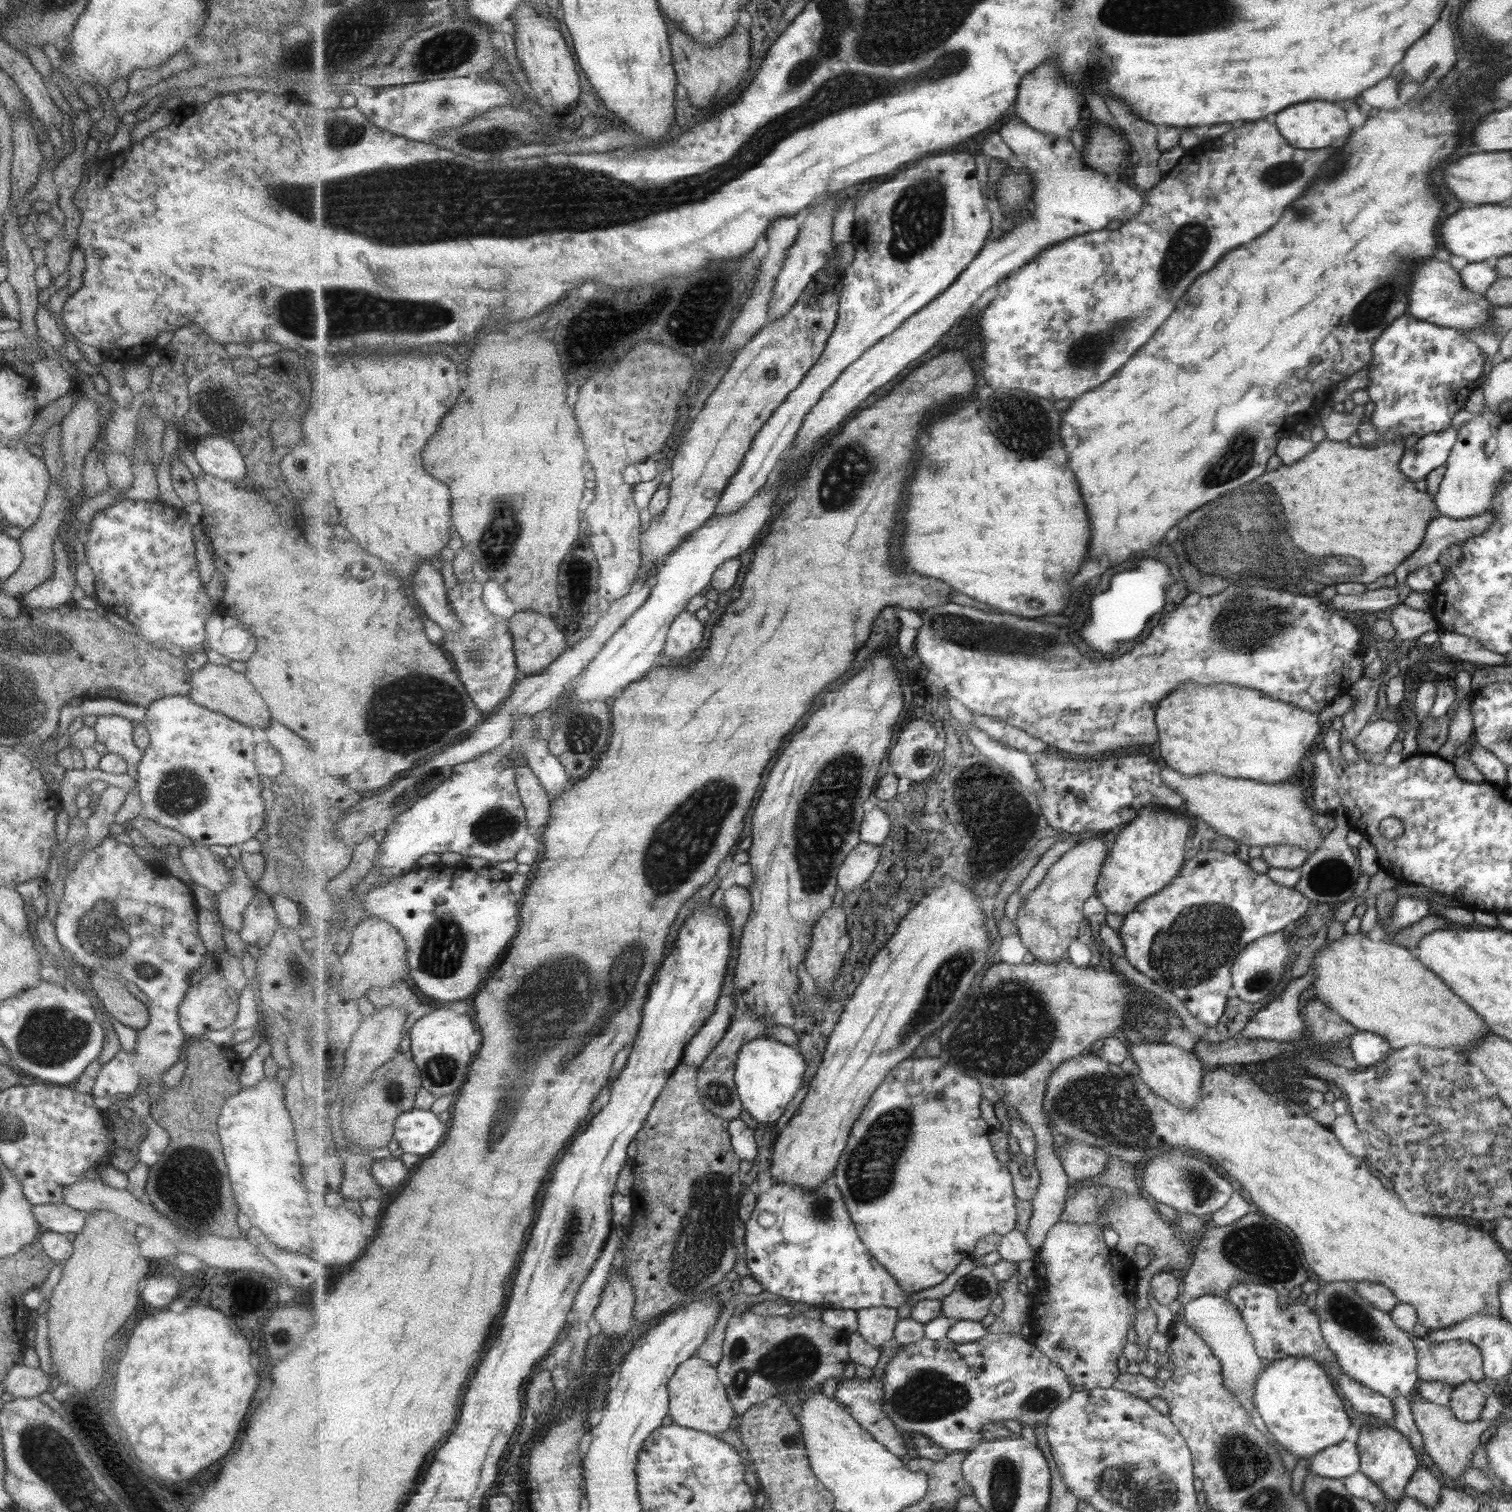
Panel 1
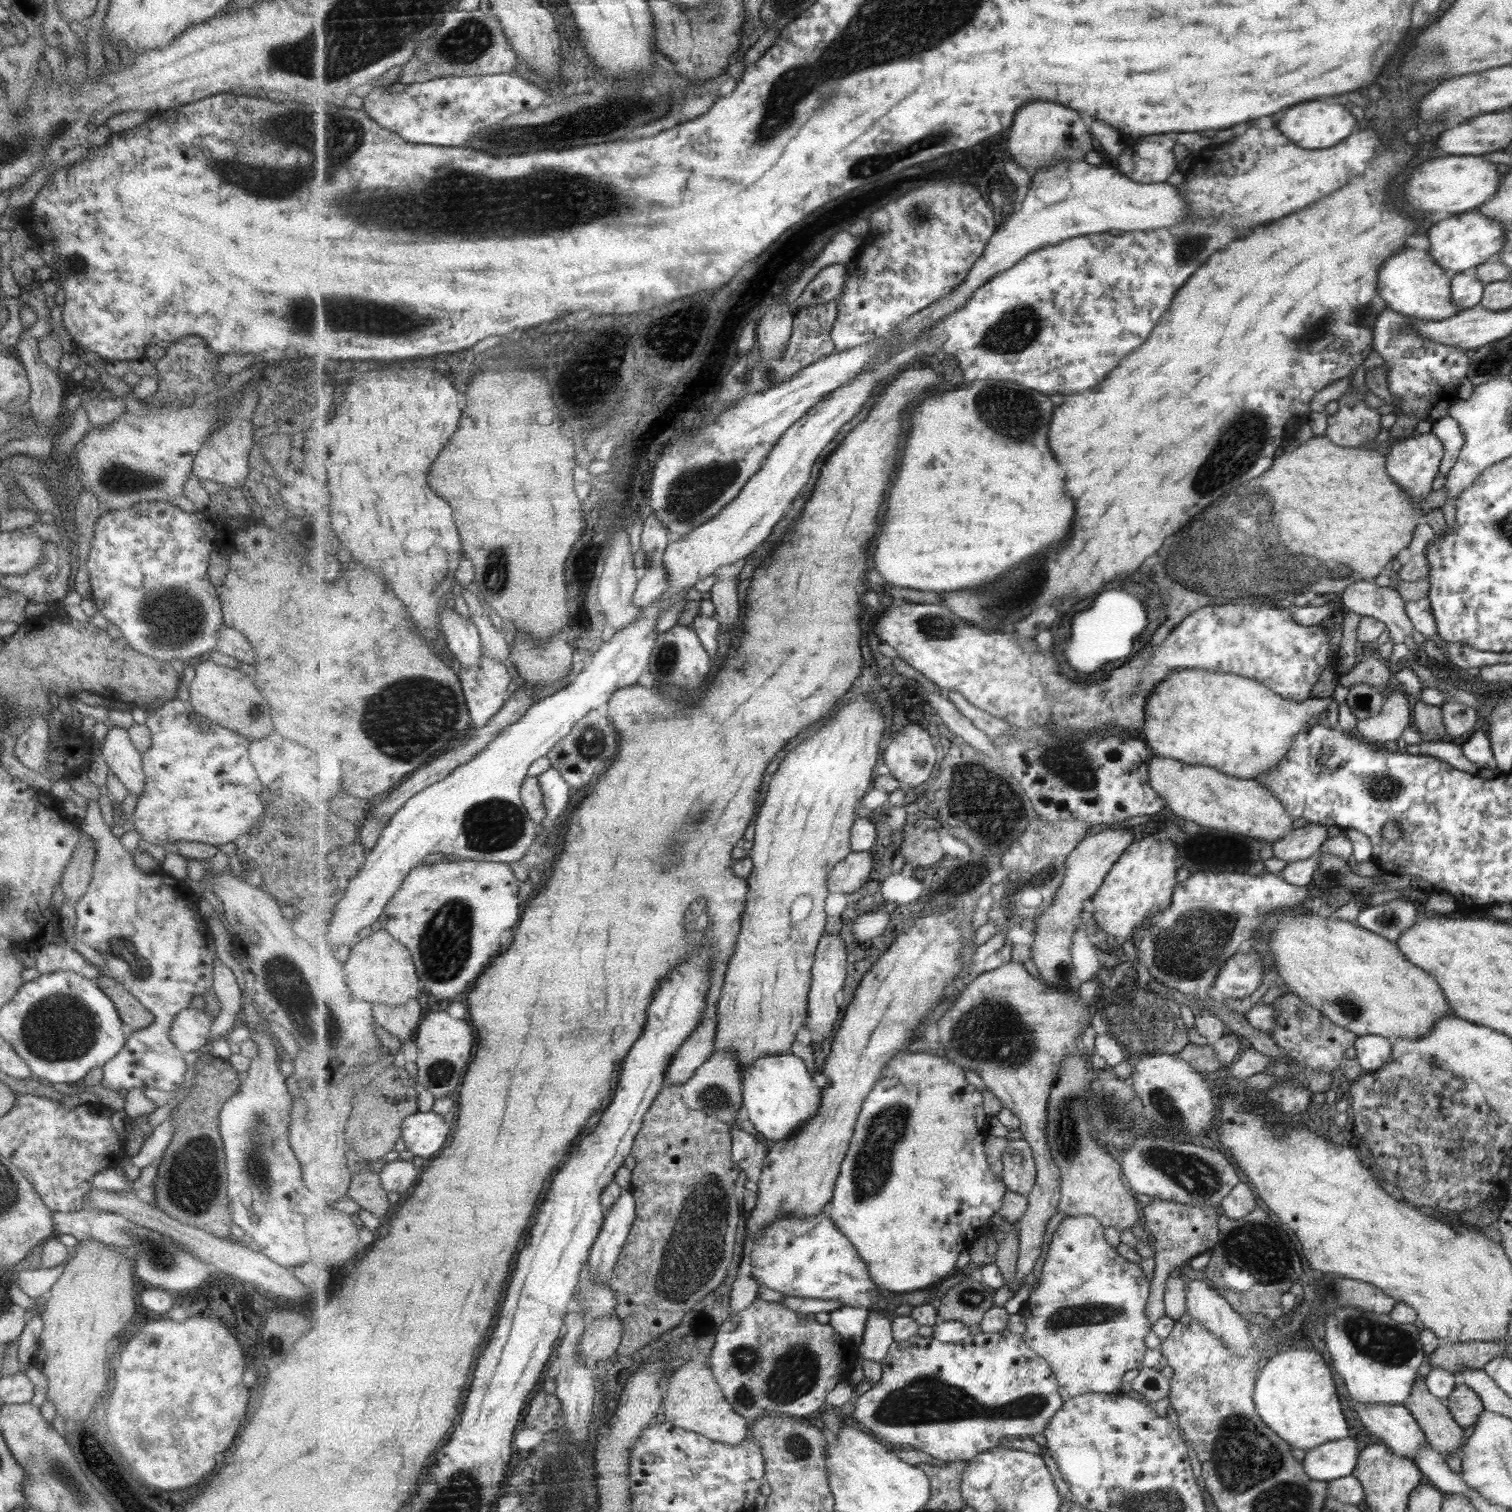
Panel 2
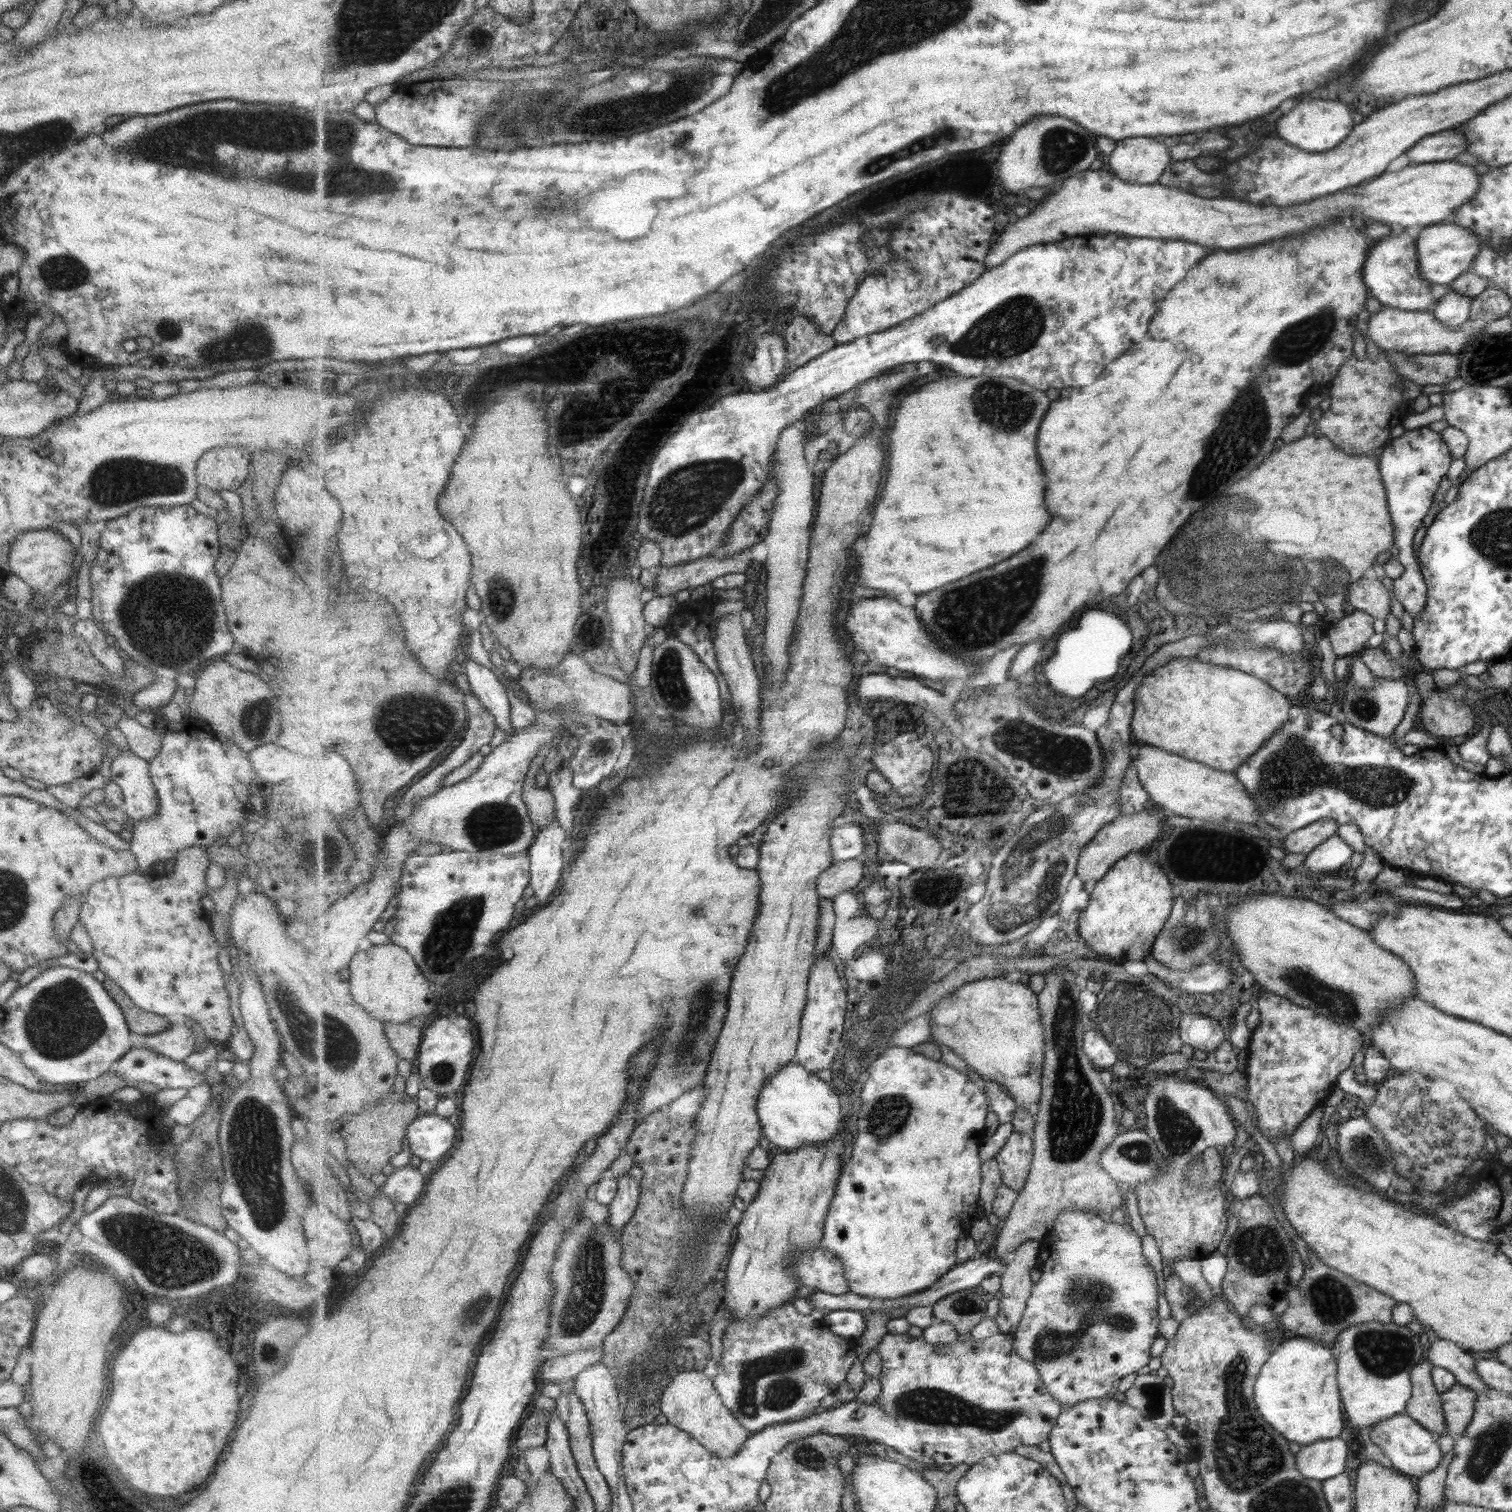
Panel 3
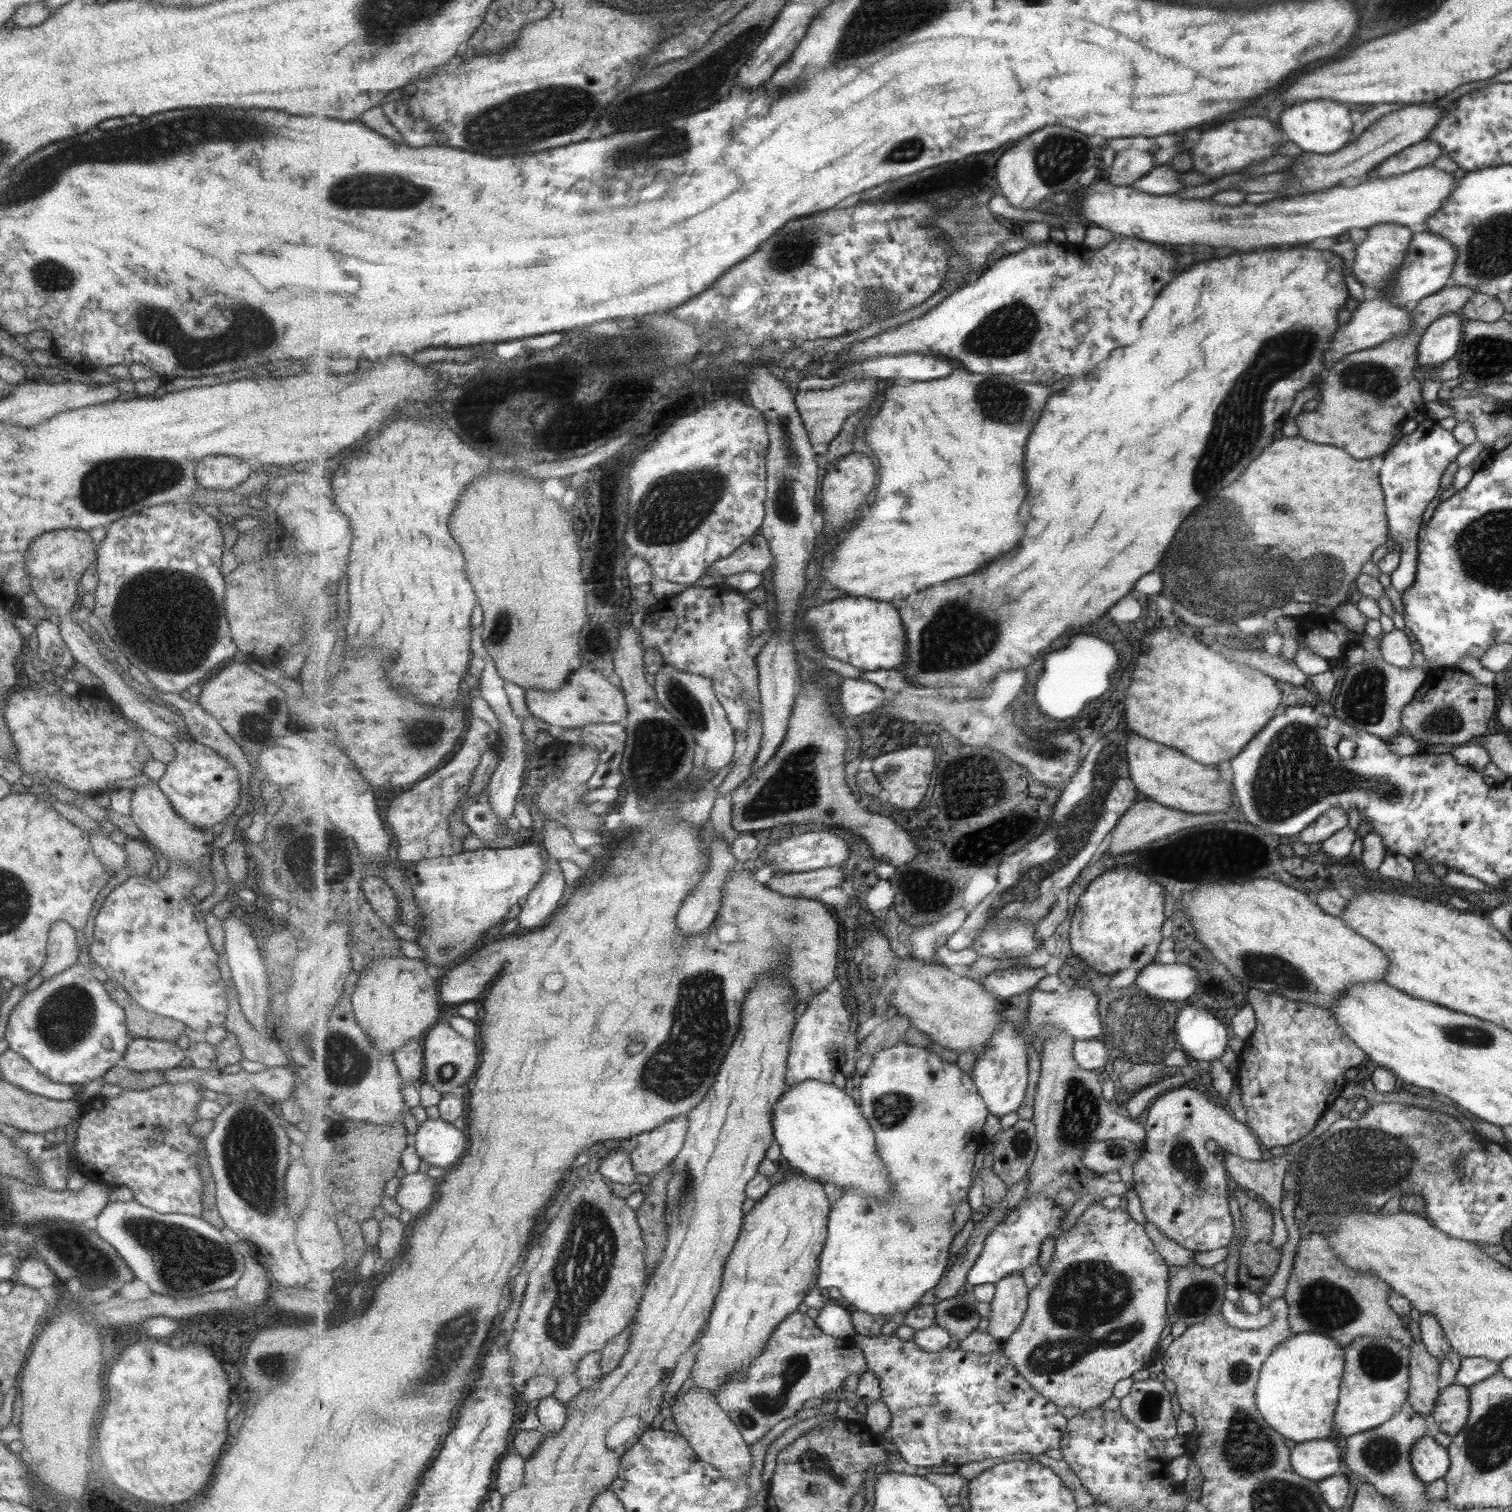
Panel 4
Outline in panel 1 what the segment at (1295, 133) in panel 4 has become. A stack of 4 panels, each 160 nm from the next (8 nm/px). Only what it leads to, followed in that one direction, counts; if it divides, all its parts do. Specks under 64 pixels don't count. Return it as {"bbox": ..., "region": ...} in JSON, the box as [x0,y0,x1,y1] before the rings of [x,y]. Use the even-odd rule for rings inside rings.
{"bbox":[1273,102,1349,150],"region":[[[1301,102],[1299,106],[1289,106],[1287,110],[1281,110],[1273,122],[1275,126],[1279,126],[1279,134],[1283,134],[1283,138],[1289,142],[1290,146],[1300,150],[1325,148],[1335,138],[1345,136],[1349,132],[1343,110],[1329,102]]]}

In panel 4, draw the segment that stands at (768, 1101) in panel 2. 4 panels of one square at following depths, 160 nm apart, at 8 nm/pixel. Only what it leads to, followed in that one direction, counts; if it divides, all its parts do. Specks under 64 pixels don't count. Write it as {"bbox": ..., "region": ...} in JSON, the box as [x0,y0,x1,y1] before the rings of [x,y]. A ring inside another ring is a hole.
{"bbox":[773,1080,890,1201],"region":[[[807,1080],[799,1086],[787,1088],[779,1102],[775,1104],[775,1116],[773,1123],[776,1143],[780,1146],[782,1156],[798,1172],[811,1178],[819,1179],[822,1183],[832,1182],[841,1186],[843,1192],[857,1189],[866,1197],[875,1197],[886,1201],[890,1193],[888,1172],[883,1170],[881,1158],[877,1153],[877,1139],[875,1130],[871,1128],[869,1121],[863,1117],[861,1106],[855,1104],[851,1096],[847,1096],[841,1087],[834,1083],[819,1082],[819,1080]]]}

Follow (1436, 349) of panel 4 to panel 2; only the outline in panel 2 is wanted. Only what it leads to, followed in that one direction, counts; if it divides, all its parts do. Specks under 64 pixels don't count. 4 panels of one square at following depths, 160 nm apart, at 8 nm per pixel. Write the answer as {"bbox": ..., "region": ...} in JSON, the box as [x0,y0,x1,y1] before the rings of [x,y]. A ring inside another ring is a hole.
{"bbox":[1451,271,1484,310],"region":[[[1472,271],[1458,272],[1451,276],[1452,301],[1459,310],[1468,309],[1481,300],[1484,285]]]}

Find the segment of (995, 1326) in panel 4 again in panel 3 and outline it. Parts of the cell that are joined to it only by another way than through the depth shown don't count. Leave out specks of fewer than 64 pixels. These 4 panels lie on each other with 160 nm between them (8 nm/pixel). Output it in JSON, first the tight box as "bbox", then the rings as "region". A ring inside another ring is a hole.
{"bbox":[995,1240,1042,1334],"region":[[[1040,1240],[1025,1241],[1001,1272],[1002,1290],[998,1296],[999,1311],[995,1315],[1001,1333],[1014,1334],[1023,1320],[1036,1285],[1031,1278],[1031,1270],[1039,1265],[1042,1249]]]}

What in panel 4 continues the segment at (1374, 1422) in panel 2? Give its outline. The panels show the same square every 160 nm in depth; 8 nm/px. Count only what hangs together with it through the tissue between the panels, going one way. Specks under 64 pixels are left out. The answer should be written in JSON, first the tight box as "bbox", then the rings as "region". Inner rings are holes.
{"bbox":[1409,1435,1449,1482],"region":[[[1423,1435],[1411,1444],[1409,1450],[1411,1470],[1421,1482],[1433,1482],[1441,1478],[1449,1468],[1448,1450]]]}

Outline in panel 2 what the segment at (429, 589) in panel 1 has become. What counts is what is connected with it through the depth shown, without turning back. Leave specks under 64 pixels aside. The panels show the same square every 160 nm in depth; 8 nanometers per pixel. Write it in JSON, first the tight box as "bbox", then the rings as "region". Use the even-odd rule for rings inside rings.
{"bbox":[441,608,484,668],"region":[[[453,608],[441,610],[443,639],[462,667],[477,668],[484,655],[479,628],[471,619],[463,618]]]}

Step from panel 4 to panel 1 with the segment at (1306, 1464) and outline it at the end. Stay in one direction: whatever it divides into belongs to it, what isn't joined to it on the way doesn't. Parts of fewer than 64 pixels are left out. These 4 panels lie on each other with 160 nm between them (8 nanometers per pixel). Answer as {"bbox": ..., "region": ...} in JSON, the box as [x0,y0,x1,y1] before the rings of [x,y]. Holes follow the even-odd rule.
{"bbox":[1309,1439,1359,1479],"region":[[[1353,1439],[1320,1450],[1309,1460],[1309,1470],[1325,1478],[1342,1479],[1359,1470],[1359,1453]]]}

